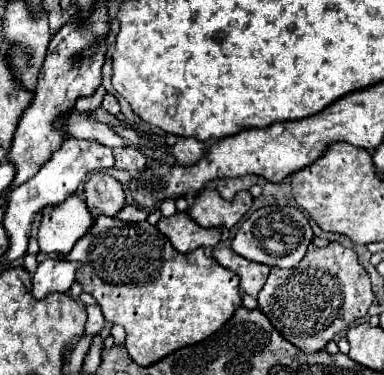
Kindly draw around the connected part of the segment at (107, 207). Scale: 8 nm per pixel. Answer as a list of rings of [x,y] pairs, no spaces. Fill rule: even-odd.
[[[93,172],[85,182],[85,202],[93,216],[117,216],[125,206],[125,190],[119,180],[105,172]]]

